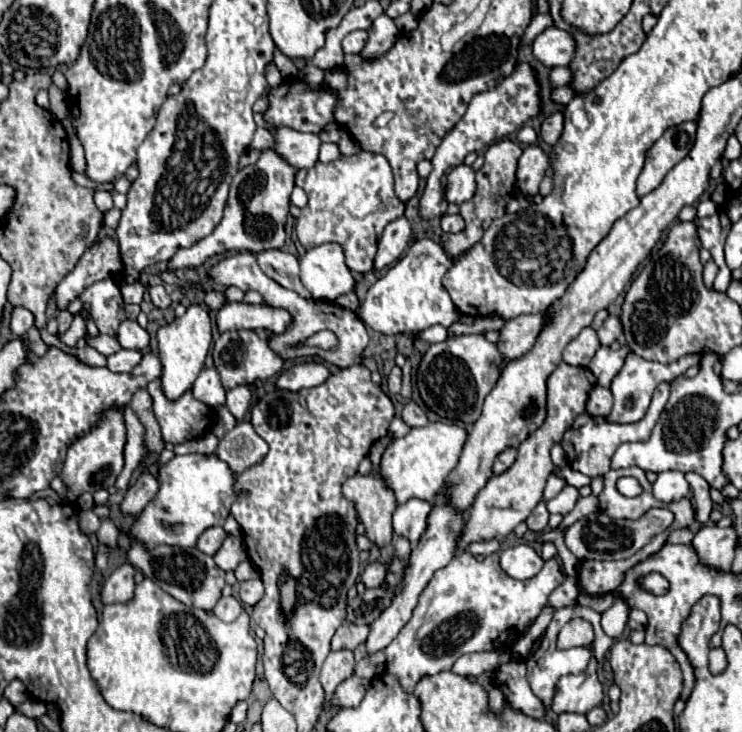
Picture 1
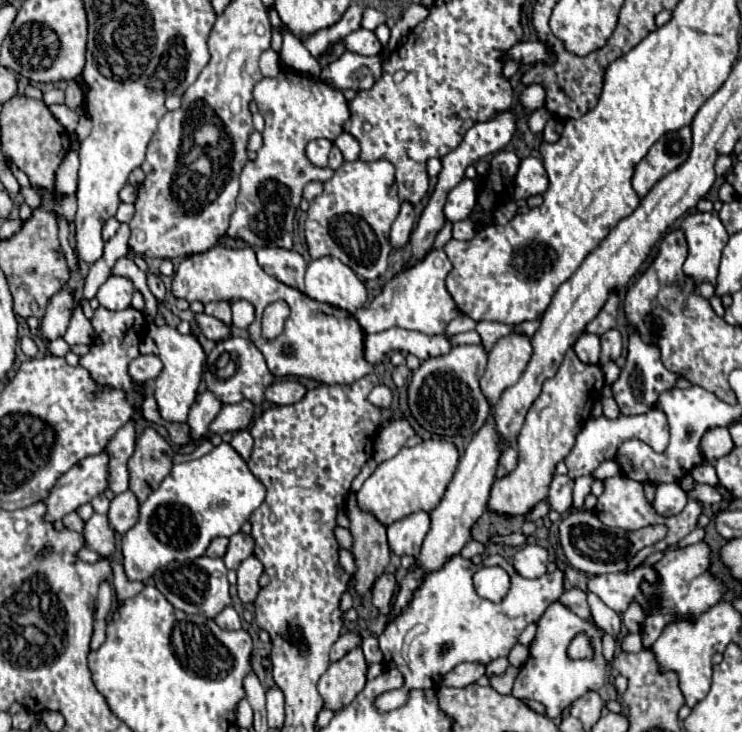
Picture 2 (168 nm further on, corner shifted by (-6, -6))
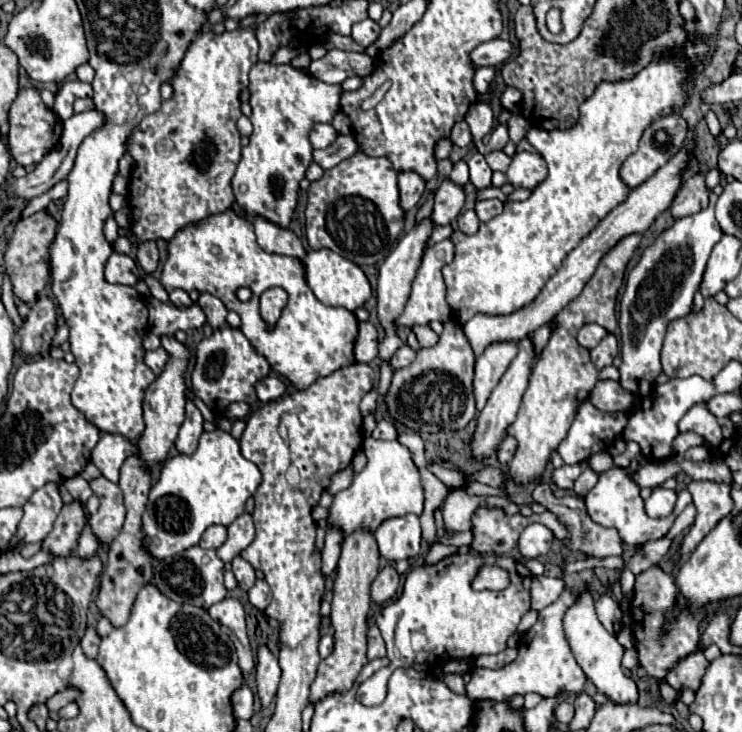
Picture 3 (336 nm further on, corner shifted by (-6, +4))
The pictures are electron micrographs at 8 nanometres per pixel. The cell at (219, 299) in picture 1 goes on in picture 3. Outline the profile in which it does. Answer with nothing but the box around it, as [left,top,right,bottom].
[198,293,228,329]

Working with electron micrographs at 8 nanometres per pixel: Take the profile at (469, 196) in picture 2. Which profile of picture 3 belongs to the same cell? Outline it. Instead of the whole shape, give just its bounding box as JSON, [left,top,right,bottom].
[430,179,464,225]

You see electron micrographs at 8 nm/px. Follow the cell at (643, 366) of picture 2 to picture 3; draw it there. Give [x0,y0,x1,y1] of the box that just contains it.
[620,193,722,397]

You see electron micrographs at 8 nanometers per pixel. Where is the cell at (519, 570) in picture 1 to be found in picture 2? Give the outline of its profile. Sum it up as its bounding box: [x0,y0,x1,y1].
[514,545,548,579]

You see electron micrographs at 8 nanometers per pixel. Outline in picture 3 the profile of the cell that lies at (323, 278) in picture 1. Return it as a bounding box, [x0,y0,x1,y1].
[304,249,372,311]

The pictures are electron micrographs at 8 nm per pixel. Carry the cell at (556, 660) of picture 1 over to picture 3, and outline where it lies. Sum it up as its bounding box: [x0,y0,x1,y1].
[466,589,586,701]

